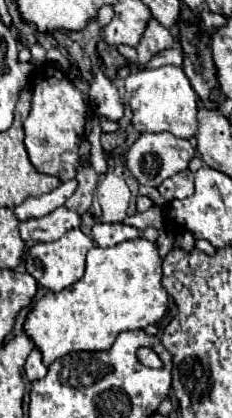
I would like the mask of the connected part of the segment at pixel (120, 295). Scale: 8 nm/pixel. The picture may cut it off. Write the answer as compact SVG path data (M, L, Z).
M145 237L119 243L115 247L103 249L93 247L87 253L85 275L73 283L71 287L59 293L45 293L37 299L27 313L23 323L23 333L33 341L33 345L41 351L43 363L49 367L55 359L75 353L75 351L107 351L117 333L129 329L145 329L147 325L157 323L167 311L167 291L161 287L161 257L157 253L157 245L147 241Z

